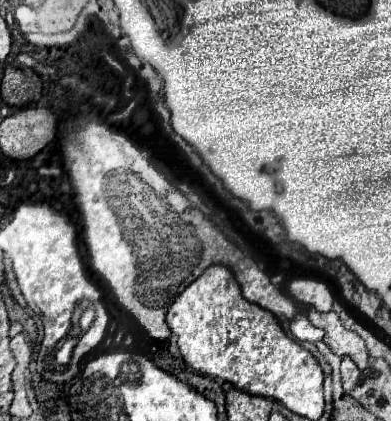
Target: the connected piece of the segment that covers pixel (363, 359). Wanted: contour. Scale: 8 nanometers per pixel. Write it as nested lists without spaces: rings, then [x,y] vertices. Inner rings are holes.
[[[309,307],[307,317],[315,327],[321,327],[325,331],[323,341],[335,355],[351,357],[359,369],[365,369],[369,365],[369,353],[365,349],[363,339],[357,333],[345,329],[341,319],[337,317],[337,313],[333,313],[333,311],[319,313]]]

